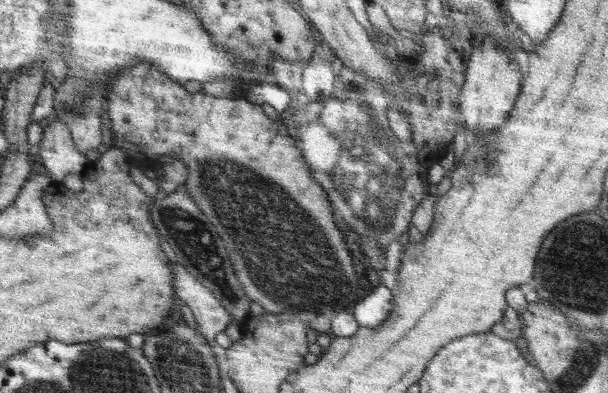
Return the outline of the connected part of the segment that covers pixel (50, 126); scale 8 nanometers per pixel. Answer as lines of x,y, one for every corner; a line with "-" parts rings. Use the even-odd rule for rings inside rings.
46,119
42,125
43,137
38,152
41,161
37,167
52,178
54,183
62,184
68,174
81,176
89,164
85,156
78,152
66,124

